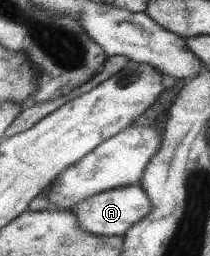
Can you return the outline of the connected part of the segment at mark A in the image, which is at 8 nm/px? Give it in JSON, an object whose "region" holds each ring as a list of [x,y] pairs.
{"region":[[[134,184],[88,197],[74,205],[70,212],[82,231],[87,231],[90,235],[116,236],[122,235],[135,221],[142,219],[149,210],[149,203],[144,191]]]}

